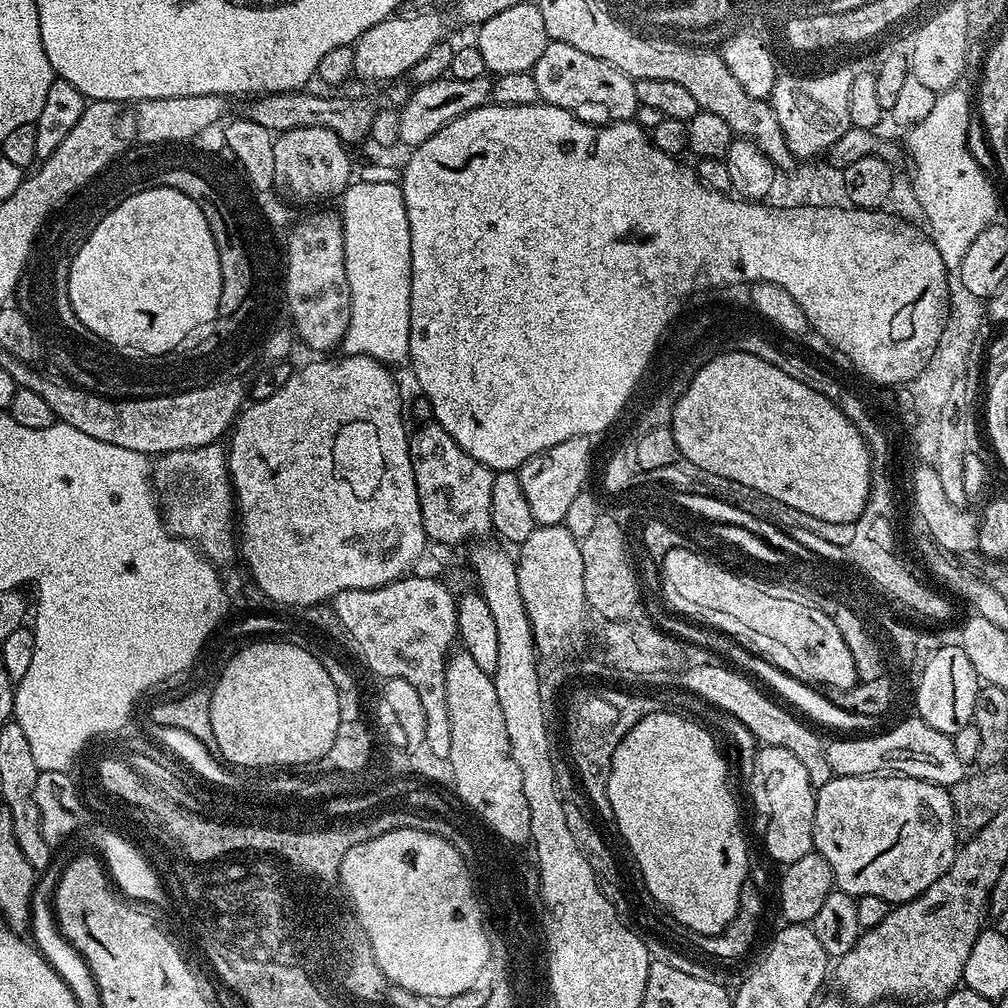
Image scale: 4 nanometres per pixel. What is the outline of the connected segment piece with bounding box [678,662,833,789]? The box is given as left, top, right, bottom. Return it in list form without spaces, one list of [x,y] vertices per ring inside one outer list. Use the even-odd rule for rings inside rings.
[[[705,662],[688,666],[679,673],[679,687],[700,696],[706,703],[733,715],[738,722],[749,728],[761,745],[786,746],[786,750],[792,751],[801,760],[806,774],[810,774],[812,787],[818,789],[826,786],[826,782],[832,780],[833,774],[830,770],[830,762],[826,762],[825,741],[819,740],[807,728],[809,725],[799,715],[789,711],[783,703],[777,702],[771,695],[763,696],[751,684],[753,681],[743,671],[728,668],[723,668],[720,664],[705,664]]]

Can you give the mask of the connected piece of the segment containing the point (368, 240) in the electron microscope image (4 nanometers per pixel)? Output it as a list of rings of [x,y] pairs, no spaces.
[[[352,182],[338,203],[344,231],[346,282],[350,282],[350,326],[342,341],[343,355],[374,358],[385,366],[405,363],[410,346],[412,271],[410,222],[406,222],[406,202],[399,183]]]

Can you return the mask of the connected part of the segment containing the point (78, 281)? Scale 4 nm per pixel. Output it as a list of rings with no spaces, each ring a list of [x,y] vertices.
[[[152,188],[142,190],[122,203],[112,206],[101,215],[94,230],[86,238],[86,242],[78,250],[71,265],[69,280],[70,306],[74,314],[99,340],[107,340],[109,344],[121,350],[153,350],[172,352],[174,346],[185,338],[186,334],[206,326],[206,322],[219,317],[219,295],[222,293],[222,270],[219,268],[218,248],[215,246],[214,235],[207,224],[206,214],[186,196],[176,189]]]

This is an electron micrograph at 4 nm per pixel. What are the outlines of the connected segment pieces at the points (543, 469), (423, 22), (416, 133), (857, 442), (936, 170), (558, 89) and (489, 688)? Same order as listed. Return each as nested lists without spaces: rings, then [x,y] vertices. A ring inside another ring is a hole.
[[[575,436],[566,438],[566,442],[558,442],[558,446],[550,446],[534,458],[530,458],[518,469],[522,482],[522,491],[526,494],[526,503],[534,514],[537,525],[563,524],[566,509],[573,504],[574,498],[585,491],[588,471],[592,468],[592,451],[598,443],[595,436]]]
[[[416,12],[413,16],[404,15],[393,14],[388,19],[378,22],[374,26],[370,26],[370,30],[366,30],[360,35],[360,39],[354,45],[356,50],[354,54],[354,73],[357,77],[361,76],[364,80],[399,81],[403,77],[400,76],[403,72],[404,75],[411,73],[412,67],[420,62],[422,58],[426,58],[426,54],[430,54],[430,50],[445,39],[444,20],[438,13]]]
[[[447,74],[434,82],[415,85],[409,91],[407,100],[399,105],[398,141],[405,144],[405,149],[417,148],[426,138],[434,138],[442,126],[454,122],[454,118],[462,118],[462,114],[480,108],[489,103],[492,94],[492,80],[487,76],[478,78],[454,78]]]
[[[741,350],[735,352],[724,352],[713,355],[704,366],[694,376],[690,386],[678,398],[678,402],[672,407],[672,437],[678,446],[680,453],[694,466],[699,468],[701,473],[710,475],[721,475],[724,478],[733,479],[736,483],[743,484],[750,490],[756,490],[762,495],[784,502],[787,506],[803,513],[812,514],[815,518],[826,519],[827,522],[838,522],[851,524],[856,522],[863,514],[863,508],[867,504],[868,493],[871,490],[871,458],[868,451],[868,441],[854,425],[850,418],[830,398],[818,394],[818,390],[810,390],[806,382],[798,382],[798,378],[790,378],[786,370],[778,370],[776,364],[764,362],[762,358],[755,357],[754,354],[746,353]]]
[[[957,86],[948,89],[947,92],[942,92],[937,95],[934,102],[934,110],[930,110],[930,114],[926,114],[926,118],[922,118],[917,124],[911,125],[907,129],[908,132],[908,148],[906,144],[906,156],[916,163],[916,169],[910,173],[910,179],[912,181],[912,188],[918,194],[918,202],[922,202],[922,210],[924,211],[924,219],[926,221],[927,231],[930,233],[934,246],[938,246],[938,255],[942,257],[942,262],[946,267],[962,266],[962,258],[966,258],[966,250],[970,250],[970,246],[974,243],[974,238],[978,238],[978,234],[982,234],[982,230],[986,230],[986,226],[990,226],[997,219],[996,216],[996,188],[988,181],[986,173],[980,169],[978,161],[972,157],[972,152],[968,149],[968,123],[973,123],[974,120],[974,108],[970,103],[970,96],[967,96],[963,92],[963,87]]]
[[[549,40],[538,62],[534,62],[531,74],[543,103],[577,114],[584,114],[587,108],[597,108],[600,112],[587,113],[590,124],[599,126],[617,120],[632,120],[636,115],[636,81],[610,66],[610,62],[602,62],[602,58],[593,58],[574,46],[566,46],[566,42]]]
[[[464,647],[449,651],[444,665],[446,670],[446,708],[450,710],[450,754],[447,767],[452,767],[452,784],[455,795],[461,805],[475,804],[484,816],[503,833],[514,840],[530,839],[530,805],[526,802],[526,794],[522,791],[522,770],[518,770],[518,762],[514,762],[514,754],[510,750],[510,738],[506,735],[506,718],[502,715],[502,706],[498,702],[498,690],[494,690],[491,675],[470,658]]]

